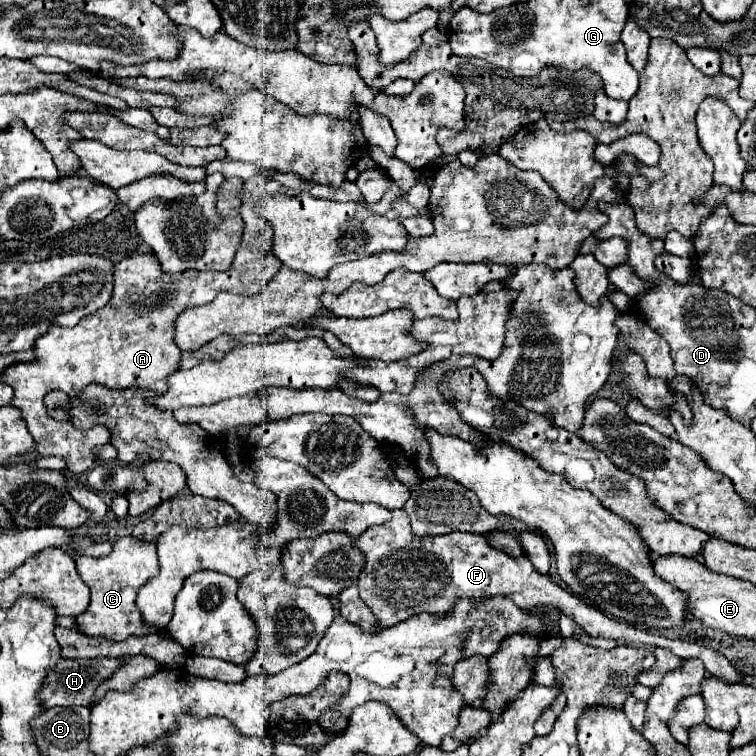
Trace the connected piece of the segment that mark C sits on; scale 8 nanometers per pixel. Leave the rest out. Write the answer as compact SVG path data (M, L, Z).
M126 536L114 542L114 548L106 558L78 556L76 568L92 594L88 610L74 618L76 630L80 634L96 636L96 638L110 638L110 640L120 642L130 636L148 636L148 634L160 632L144 624L144 618L136 606L136 594L140 586L148 582L148 578L154 578L160 572L154 544L140 542L140 540L134 540L132 536Z

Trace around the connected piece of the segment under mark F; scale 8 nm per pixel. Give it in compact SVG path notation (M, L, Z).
M394 510L392 520L384 526L374 526L354 538L354 546L366 558L364 570L360 572L358 590L360 598L366 606L376 614L382 628L394 626L410 616L428 612L428 614L448 614L454 610L456 600L466 598L470 602L480 602L492 596L512 596L518 608L532 610L534 606L552 606L562 610L566 616L574 618L590 636L608 636L614 640L624 640L628 644L644 644L644 646L660 646L670 648L672 654L680 658L700 658L706 670L726 682L740 682L742 674L718 652L704 648L700 644L668 640L662 636L652 636L648 632L640 632L624 622L608 618L600 610L588 606L578 596L562 590L548 576L542 576L534 570L526 556L512 558L492 546L488 546L486 538L480 534L468 532L450 532L444 536L416 536L410 530L408 514L404 510Z

